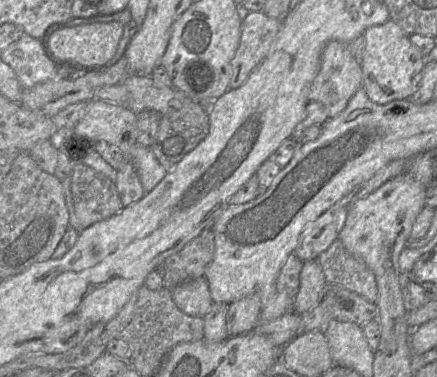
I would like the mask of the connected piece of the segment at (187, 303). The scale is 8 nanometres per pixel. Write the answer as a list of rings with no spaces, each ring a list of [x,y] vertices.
[[[205,276],[185,281],[170,291],[176,306],[190,316],[204,317],[213,305]]]

